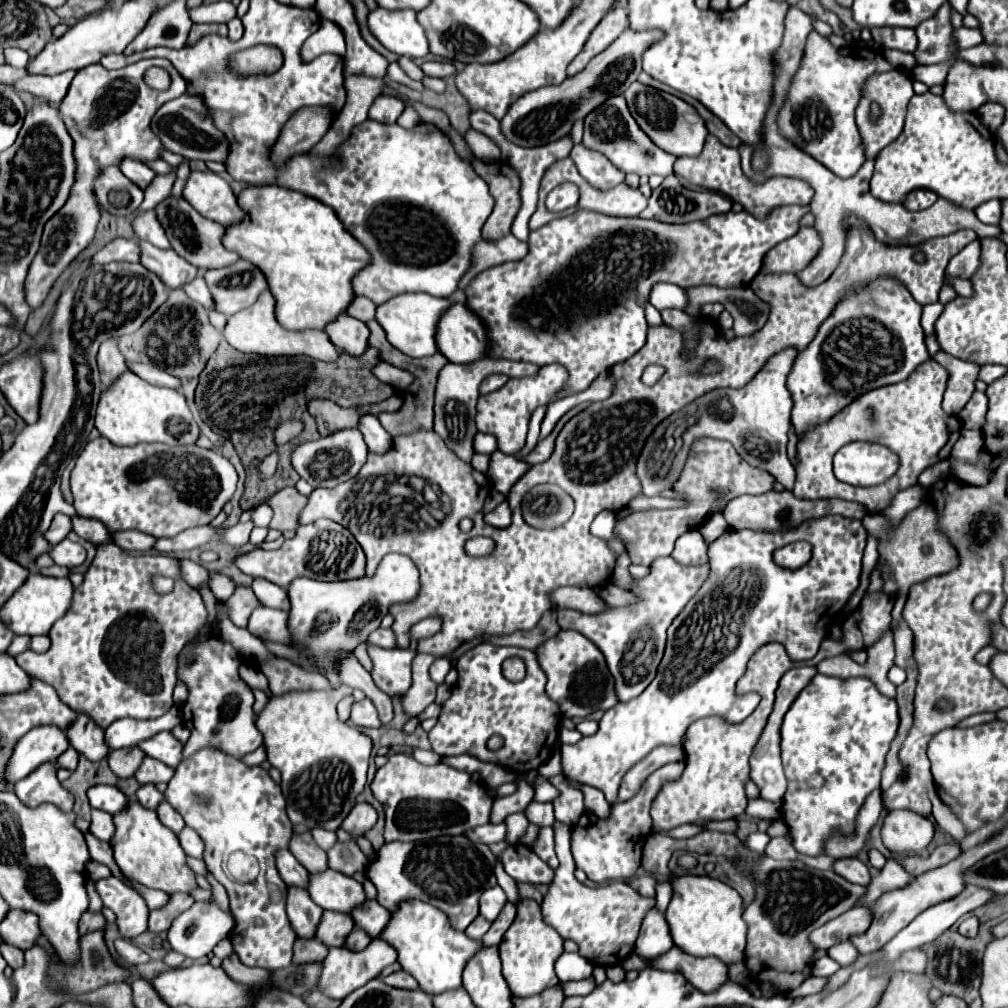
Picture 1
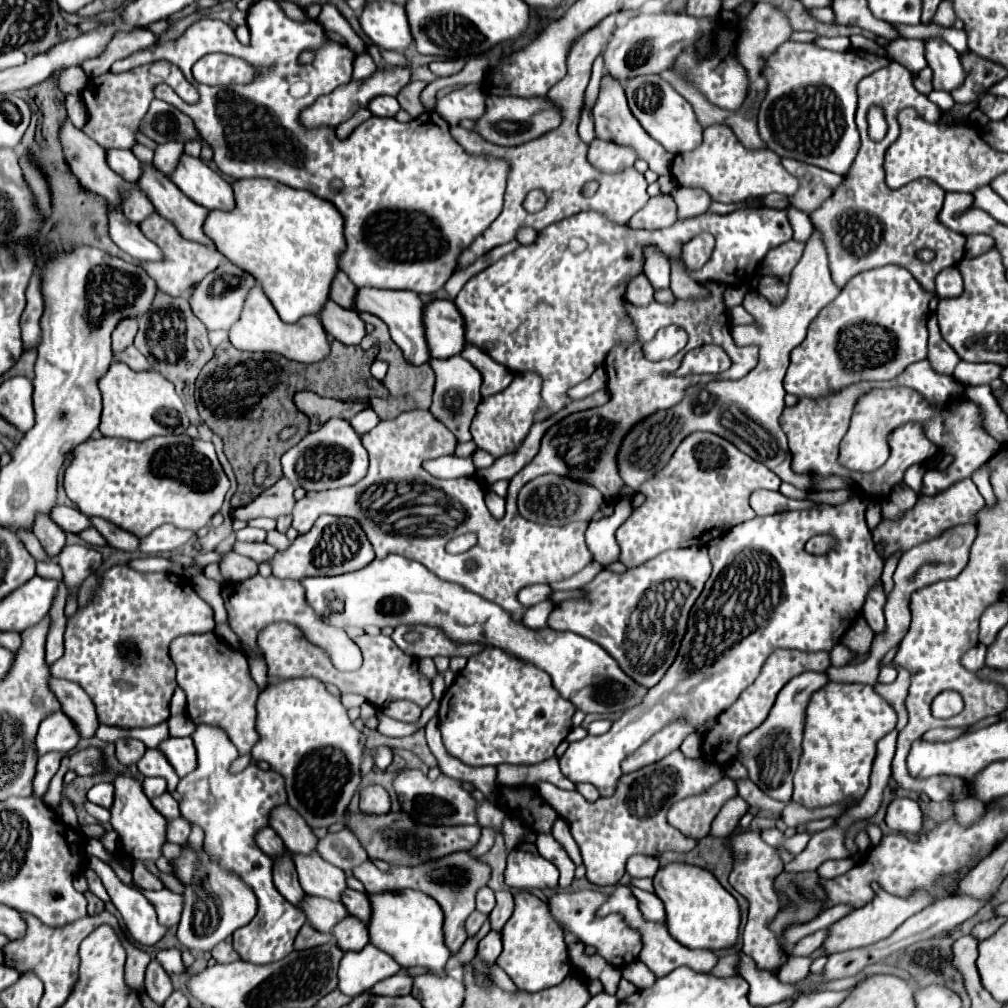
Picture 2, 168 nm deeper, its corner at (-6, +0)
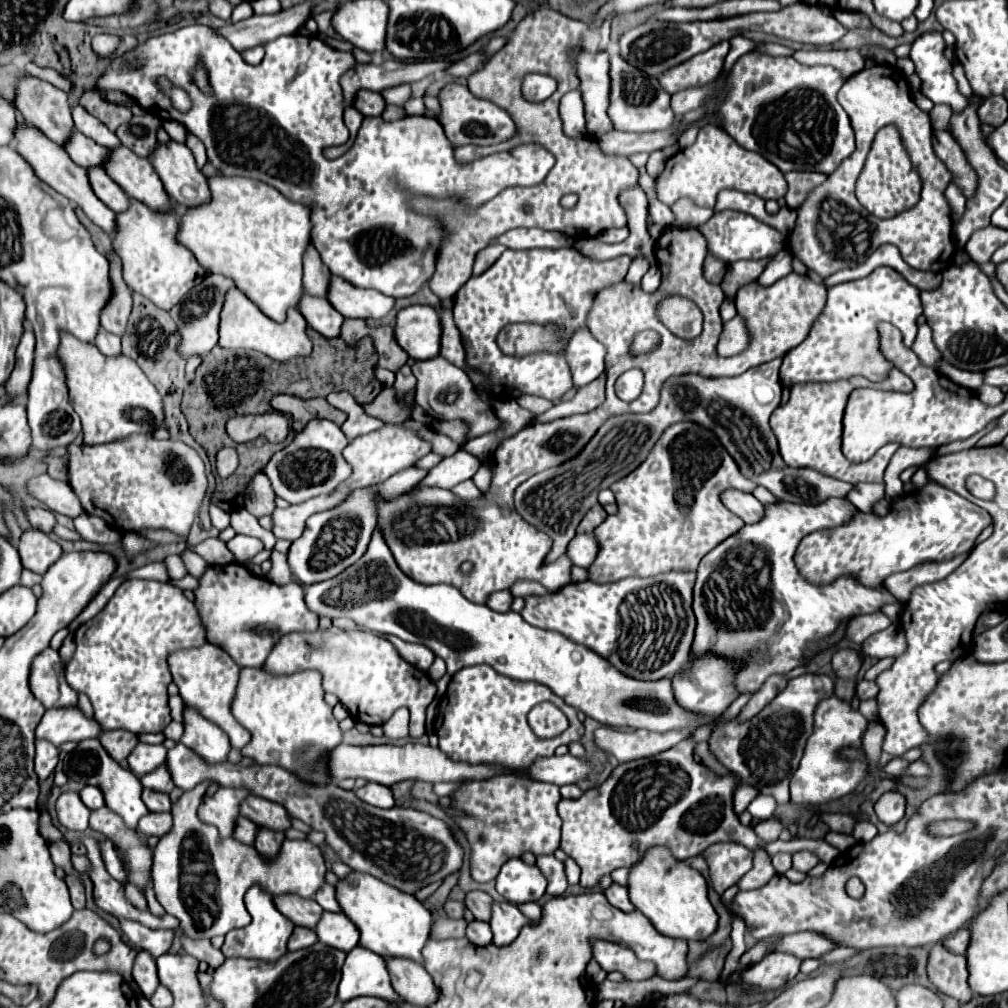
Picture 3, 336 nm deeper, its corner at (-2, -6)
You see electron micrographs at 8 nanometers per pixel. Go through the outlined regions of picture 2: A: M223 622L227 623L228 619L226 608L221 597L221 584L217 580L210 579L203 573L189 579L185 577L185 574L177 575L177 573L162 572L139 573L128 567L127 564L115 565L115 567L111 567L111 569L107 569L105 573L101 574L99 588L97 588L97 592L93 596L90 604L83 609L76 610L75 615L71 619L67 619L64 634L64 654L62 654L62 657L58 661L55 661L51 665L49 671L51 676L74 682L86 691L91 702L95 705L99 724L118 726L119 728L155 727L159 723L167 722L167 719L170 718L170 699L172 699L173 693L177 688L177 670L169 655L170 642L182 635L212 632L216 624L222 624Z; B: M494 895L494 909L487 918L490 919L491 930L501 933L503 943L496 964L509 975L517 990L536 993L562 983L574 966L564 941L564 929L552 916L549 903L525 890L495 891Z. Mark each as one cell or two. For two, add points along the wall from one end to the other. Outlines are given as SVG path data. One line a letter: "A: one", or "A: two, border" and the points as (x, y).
A: two, border (191, 579), (191, 585), (194, 590), (212, 609), (213, 619), (216, 623)
B: two, border (513, 892), (513, 909), (510, 912), (509, 919), (500, 928), (500, 931)

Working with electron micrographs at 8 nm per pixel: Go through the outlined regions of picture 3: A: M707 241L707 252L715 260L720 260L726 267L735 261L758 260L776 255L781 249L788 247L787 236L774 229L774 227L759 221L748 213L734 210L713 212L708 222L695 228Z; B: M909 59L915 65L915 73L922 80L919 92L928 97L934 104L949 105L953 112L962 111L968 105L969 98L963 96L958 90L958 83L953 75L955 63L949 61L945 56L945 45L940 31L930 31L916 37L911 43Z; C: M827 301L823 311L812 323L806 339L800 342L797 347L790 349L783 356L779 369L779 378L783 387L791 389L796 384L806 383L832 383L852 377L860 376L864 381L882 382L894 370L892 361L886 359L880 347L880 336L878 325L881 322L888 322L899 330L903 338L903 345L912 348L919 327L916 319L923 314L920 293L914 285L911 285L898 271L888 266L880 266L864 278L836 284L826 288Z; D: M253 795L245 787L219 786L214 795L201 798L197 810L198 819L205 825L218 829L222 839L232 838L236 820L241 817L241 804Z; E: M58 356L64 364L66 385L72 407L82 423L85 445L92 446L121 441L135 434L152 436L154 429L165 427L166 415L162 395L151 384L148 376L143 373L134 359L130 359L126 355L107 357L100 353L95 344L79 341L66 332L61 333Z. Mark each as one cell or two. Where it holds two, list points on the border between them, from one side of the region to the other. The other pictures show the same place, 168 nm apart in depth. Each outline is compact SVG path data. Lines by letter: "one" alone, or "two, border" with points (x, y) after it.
A: one
B: one
C: one
D: one
E: one

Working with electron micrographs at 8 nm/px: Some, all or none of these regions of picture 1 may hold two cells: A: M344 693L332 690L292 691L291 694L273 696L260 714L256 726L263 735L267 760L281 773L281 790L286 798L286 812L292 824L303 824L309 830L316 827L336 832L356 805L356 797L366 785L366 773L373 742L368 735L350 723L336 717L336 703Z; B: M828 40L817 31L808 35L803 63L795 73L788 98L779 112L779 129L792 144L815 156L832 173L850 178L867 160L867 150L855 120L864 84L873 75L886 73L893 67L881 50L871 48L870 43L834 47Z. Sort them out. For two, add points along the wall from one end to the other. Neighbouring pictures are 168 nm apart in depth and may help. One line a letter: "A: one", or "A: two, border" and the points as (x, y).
A: one
B: one

